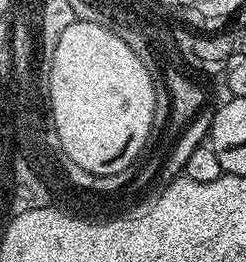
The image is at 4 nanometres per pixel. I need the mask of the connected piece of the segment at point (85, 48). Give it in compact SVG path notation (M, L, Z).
M75 20L71 26L65 29L64 34L57 41L56 50L53 51L51 65L51 109L57 135L60 136L60 143L64 148L65 154L69 155L73 163L79 167L83 167L85 171L91 172L95 176L113 176L115 173L123 172L135 165L134 161L138 159L139 152L146 147L147 143L149 144L154 115L154 80L153 75L151 75L147 68L148 66L145 62L139 59L118 35L112 33L105 26Z

